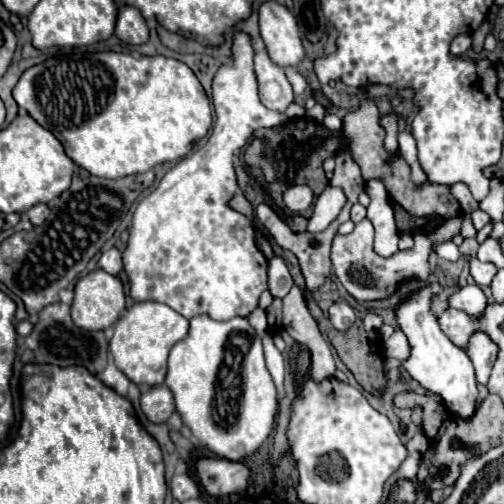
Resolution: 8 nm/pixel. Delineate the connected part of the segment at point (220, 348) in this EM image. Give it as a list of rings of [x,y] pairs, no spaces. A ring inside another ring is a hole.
[[[209,315],[193,317],[187,339],[179,341],[169,353],[165,385],[173,391],[175,407],[181,413],[183,423],[191,429],[197,443],[213,455],[241,461],[261,447],[275,425],[275,415],[279,409],[277,389],[271,373],[265,367],[261,337],[245,317],[233,317],[229,321],[213,321]],[[227,363],[239,363],[241,393],[235,421],[223,425],[215,419],[215,389],[219,371]]]

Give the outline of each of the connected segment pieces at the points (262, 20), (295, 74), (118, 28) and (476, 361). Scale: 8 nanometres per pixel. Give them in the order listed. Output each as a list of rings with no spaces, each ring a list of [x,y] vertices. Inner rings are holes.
[[[265,1],[259,7],[259,29],[271,59],[281,65],[297,65],[303,59],[301,33],[295,15],[277,1]]]
[[[289,66],[285,69],[286,76],[291,83],[294,94],[300,94],[307,88],[307,82],[304,77],[297,71],[296,67]]]
[[[125,7],[119,11],[117,25],[115,25],[115,35],[129,43],[129,45],[141,45],[149,41],[149,27],[135,7]]]
[[[475,333],[465,351],[467,351],[469,359],[473,361],[473,367],[475,367],[475,373],[477,373],[477,381],[487,385],[489,375],[491,375],[491,367],[493,367],[495,355],[497,355],[495,343],[491,343],[491,339],[487,339],[487,335]]]

